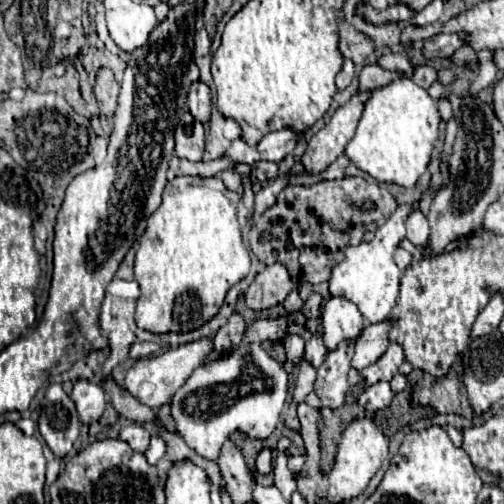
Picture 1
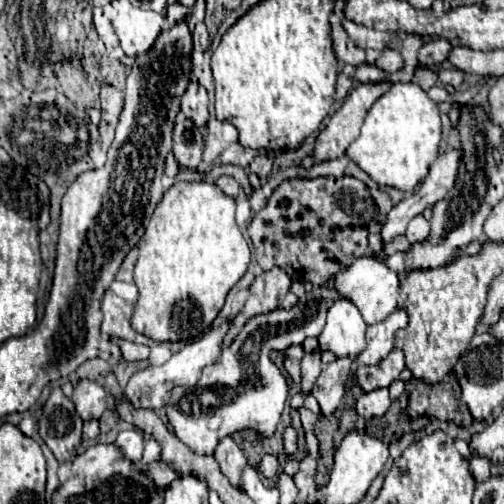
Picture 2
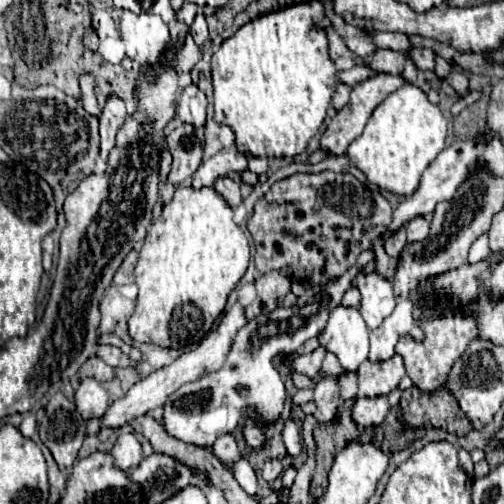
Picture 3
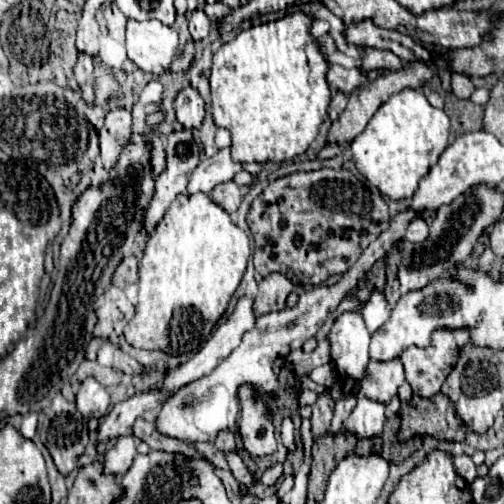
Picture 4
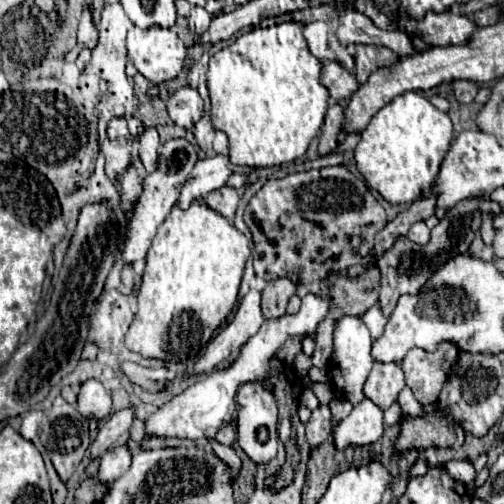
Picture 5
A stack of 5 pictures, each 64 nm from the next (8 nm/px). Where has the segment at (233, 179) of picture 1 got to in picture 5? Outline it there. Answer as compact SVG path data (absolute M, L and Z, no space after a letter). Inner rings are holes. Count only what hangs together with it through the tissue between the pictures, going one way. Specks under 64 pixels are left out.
M222 186L220 190L214 190L204 198L204 204L208 208L212 208L214 212L220 212L230 223L233 223L238 202L240 202L238 192L228 186Z

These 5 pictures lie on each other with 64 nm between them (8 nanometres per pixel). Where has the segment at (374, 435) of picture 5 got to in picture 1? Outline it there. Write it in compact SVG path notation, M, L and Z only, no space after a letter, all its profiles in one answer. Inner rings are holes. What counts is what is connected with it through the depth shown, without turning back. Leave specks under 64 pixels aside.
M378 382L374 386L368 386L360 398L358 404L368 412L368 414L376 414L378 410L384 410L386 406L390 406L394 394L390 392L390 384L388 382Z

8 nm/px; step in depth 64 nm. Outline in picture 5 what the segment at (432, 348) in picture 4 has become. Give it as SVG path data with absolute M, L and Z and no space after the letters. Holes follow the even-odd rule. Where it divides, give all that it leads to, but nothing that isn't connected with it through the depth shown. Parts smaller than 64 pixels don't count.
M442 342L434 354L412 348L402 360L402 372L406 386L412 388L418 400L438 400L450 368L458 362L458 348L450 342Z

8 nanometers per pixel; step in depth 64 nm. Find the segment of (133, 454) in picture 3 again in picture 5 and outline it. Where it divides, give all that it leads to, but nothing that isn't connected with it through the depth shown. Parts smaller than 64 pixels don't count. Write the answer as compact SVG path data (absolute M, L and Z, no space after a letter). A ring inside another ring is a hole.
M116 446L112 450L108 450L102 460L100 460L100 468L98 468L98 480L106 486L112 484L116 478L120 478L126 470L130 468L130 452L126 446Z

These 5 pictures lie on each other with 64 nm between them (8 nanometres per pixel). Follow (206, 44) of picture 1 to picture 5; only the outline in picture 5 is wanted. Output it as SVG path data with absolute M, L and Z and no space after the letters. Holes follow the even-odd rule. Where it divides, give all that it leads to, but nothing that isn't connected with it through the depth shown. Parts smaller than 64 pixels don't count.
M192 7L188 17L189 28L196 34L202 34L206 28L209 28L212 16L202 7Z

